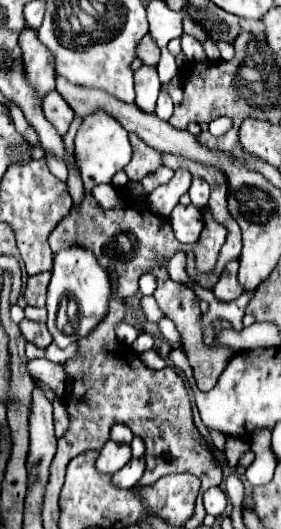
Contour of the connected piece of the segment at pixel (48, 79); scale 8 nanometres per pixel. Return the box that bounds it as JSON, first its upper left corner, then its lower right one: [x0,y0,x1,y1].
[19,28,55,98]

